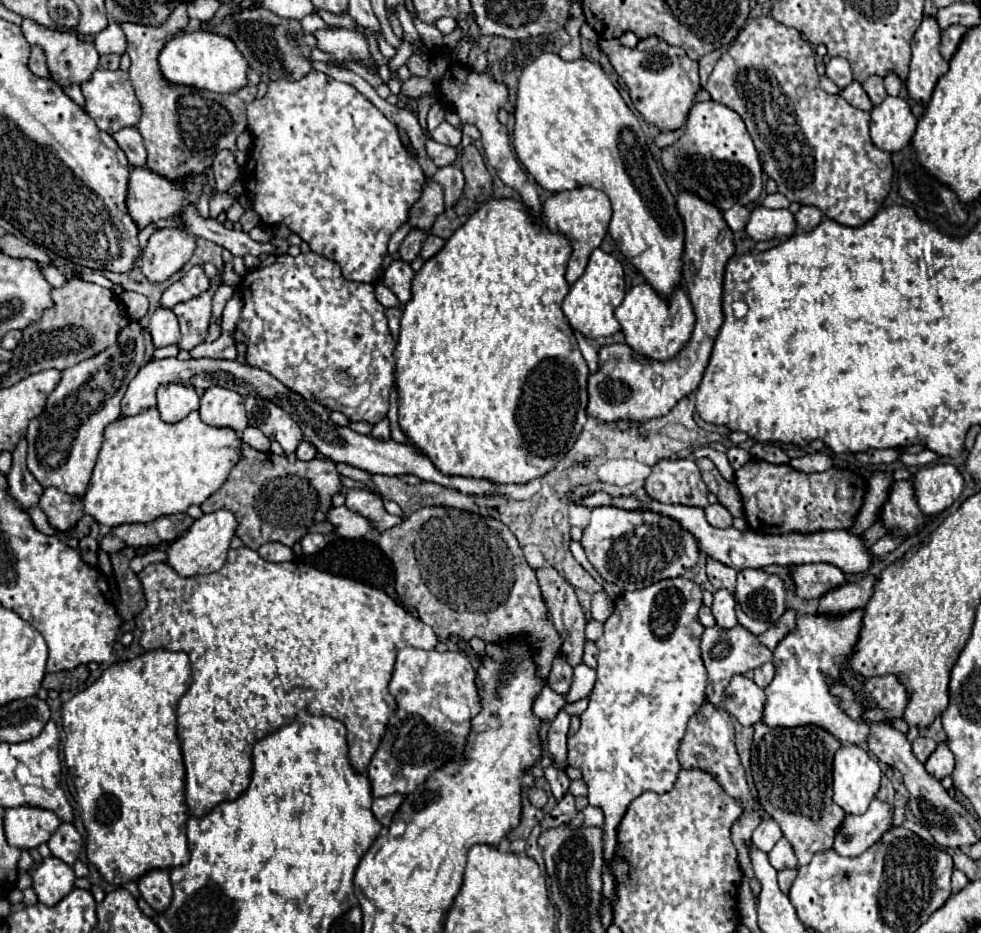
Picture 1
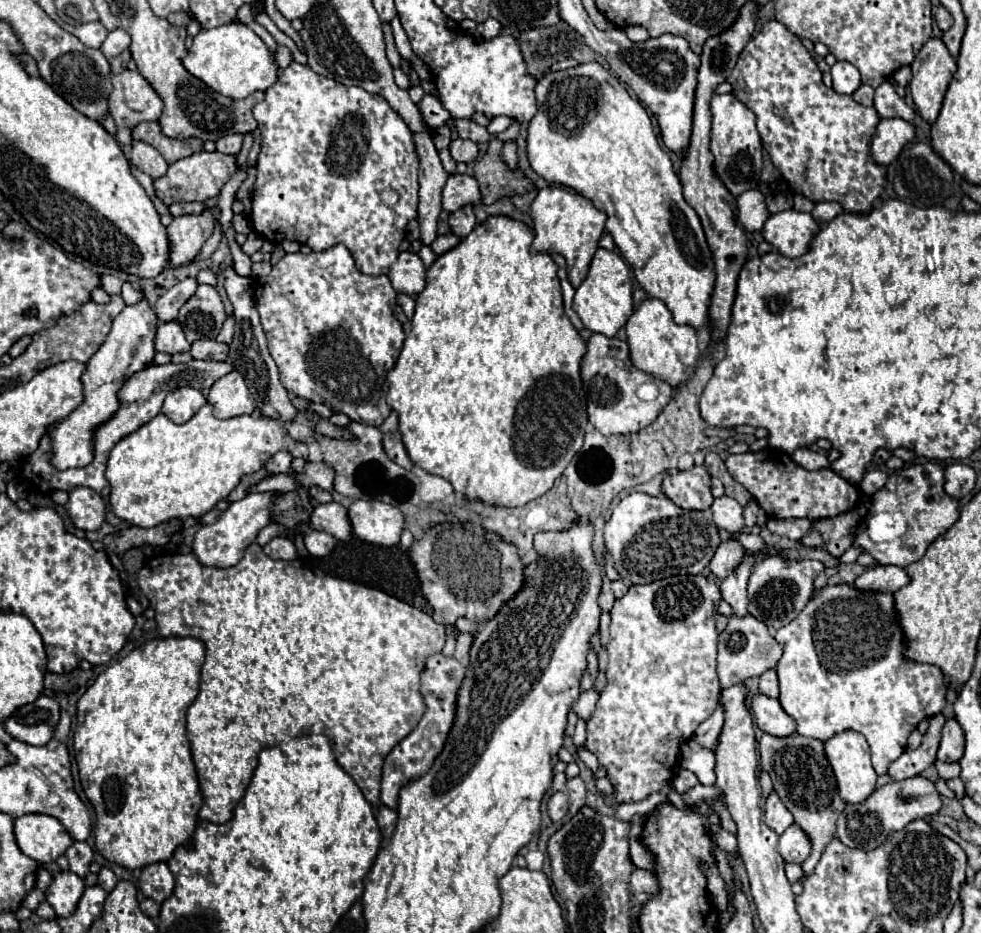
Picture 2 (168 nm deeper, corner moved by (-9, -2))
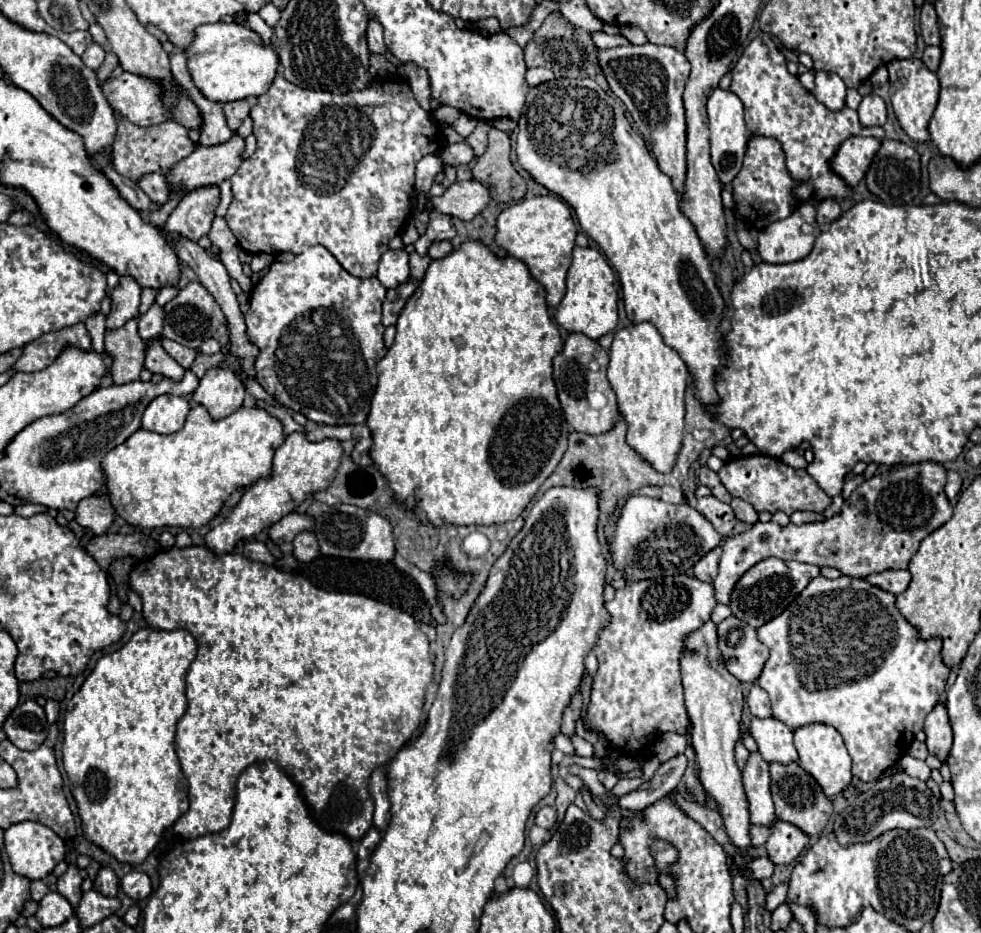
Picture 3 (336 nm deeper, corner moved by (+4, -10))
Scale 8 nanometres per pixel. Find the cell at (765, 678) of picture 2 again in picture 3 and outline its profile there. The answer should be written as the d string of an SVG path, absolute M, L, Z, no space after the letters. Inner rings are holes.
M756 683L752 687L752 691L748 693L748 707L750 707L750 713L754 717L760 717L760 719L766 719L766 717L772 717L772 711L770 711L770 699L768 699L768 693Z

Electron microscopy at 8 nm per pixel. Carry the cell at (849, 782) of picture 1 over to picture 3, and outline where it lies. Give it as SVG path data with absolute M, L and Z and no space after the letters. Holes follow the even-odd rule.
M810 723L810 725L804 725L800 729L794 731L794 745L796 745L796 751L798 751L798 763L804 771L808 771L816 781L818 785L824 789L824 793L828 797L834 797L838 795L844 787L850 785L850 779L852 779L852 759L846 751L846 745L840 737L840 733L832 727L832 725L824 725L824 723Z

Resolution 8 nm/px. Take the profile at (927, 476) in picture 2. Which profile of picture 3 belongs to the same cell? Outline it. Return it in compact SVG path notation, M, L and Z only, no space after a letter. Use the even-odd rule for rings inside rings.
M924 461L894 467L886 475L876 473L852 491L838 515L816 521L780 527L776 521L754 523L740 535L726 537L722 545L720 571L714 579L718 603L728 603L736 581L758 561L778 557L784 561L836 567L850 577L868 577L888 569L906 569L924 537L952 517L952 505L944 493L946 469L940 463Z

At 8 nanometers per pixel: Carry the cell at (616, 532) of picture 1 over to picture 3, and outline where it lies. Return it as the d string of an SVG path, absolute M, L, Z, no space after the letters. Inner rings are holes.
M630 497L618 519L610 551L616 569L622 569L628 581L642 581L688 573L696 561L722 541L724 537L712 527L712 523L688 503L672 505L652 497Z

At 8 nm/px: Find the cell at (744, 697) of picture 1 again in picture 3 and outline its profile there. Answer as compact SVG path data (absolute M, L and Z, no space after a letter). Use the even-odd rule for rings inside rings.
M752 719L750 733L758 745L758 751L768 763L794 763L798 753L794 749L792 731L786 723L770 719Z

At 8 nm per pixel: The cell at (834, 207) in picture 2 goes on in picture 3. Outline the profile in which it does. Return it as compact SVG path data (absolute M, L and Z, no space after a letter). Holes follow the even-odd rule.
M822 199L820 205L818 205L818 221L820 223L822 221L832 223L832 221L836 221L840 217L840 213L842 213L842 209L834 199Z

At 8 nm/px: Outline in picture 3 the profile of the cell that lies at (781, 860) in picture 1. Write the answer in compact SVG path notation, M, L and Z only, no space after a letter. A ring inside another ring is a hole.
M778 821L772 827L772 835L766 841L766 849L772 863L792 863L800 851L808 845L810 837L796 825Z

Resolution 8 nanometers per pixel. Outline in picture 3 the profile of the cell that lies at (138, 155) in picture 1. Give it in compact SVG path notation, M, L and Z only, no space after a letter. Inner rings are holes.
M150 173L150 175L144 175L140 179L140 189L158 205L164 205L170 197L170 189L168 189L168 183L164 183L166 179L158 173Z

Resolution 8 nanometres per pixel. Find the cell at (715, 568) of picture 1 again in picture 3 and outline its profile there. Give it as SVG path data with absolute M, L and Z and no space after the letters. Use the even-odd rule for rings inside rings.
M716 547L716 549L712 549L710 553L706 553L706 555L692 567L694 577L700 579L700 581L706 581L706 583L712 583L714 577L718 575L720 553L722 553L722 547Z

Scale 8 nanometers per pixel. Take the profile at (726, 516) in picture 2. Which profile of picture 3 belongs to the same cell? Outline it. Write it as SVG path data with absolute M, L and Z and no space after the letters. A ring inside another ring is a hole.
M708 495L708 497L696 499L694 509L700 511L700 513L714 525L714 529L716 529L722 537L732 535L734 525L736 525L736 517L734 517L734 511L732 511L732 507L730 507L728 503L722 503L722 501L716 499L714 495Z

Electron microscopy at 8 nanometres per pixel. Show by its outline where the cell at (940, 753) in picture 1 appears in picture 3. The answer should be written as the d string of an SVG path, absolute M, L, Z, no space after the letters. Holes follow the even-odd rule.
M938 703L924 721L924 733L926 733L926 745L932 755L936 755L940 761L946 761L950 747L952 747L952 727L948 721L946 707Z

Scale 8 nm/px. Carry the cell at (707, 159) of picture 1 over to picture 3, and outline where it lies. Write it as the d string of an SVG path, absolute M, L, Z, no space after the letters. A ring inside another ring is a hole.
M716 87L708 99L708 119L710 119L710 145L712 145L712 165L718 171L718 177L724 185L730 185L732 179L738 175L746 151L746 143L750 131L744 123L744 105L742 101L730 91Z

